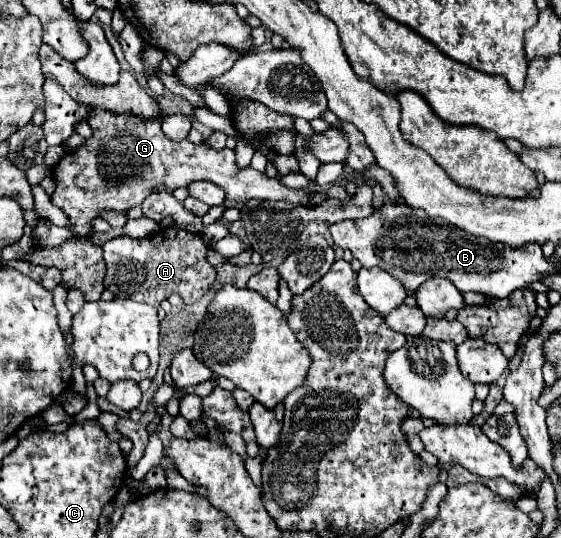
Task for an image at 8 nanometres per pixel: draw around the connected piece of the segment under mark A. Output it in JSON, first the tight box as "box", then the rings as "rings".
{"box":[102,226,216,308],"rings":[[[176,226],[164,228],[164,230],[156,232],[154,236],[140,238],[140,240],[130,238],[130,236],[118,236],[118,238],[104,242],[102,248],[104,248],[104,260],[106,260],[104,286],[118,298],[130,298],[134,302],[144,302],[144,304],[158,308],[162,300],[166,300],[172,292],[176,292],[182,296],[182,300],[186,304],[192,304],[192,302],[198,302],[212,288],[212,284],[216,280],[214,266],[208,264],[208,260],[204,260],[204,250],[208,250],[208,246],[204,244],[202,236],[184,232],[182,228],[176,228]]]}

